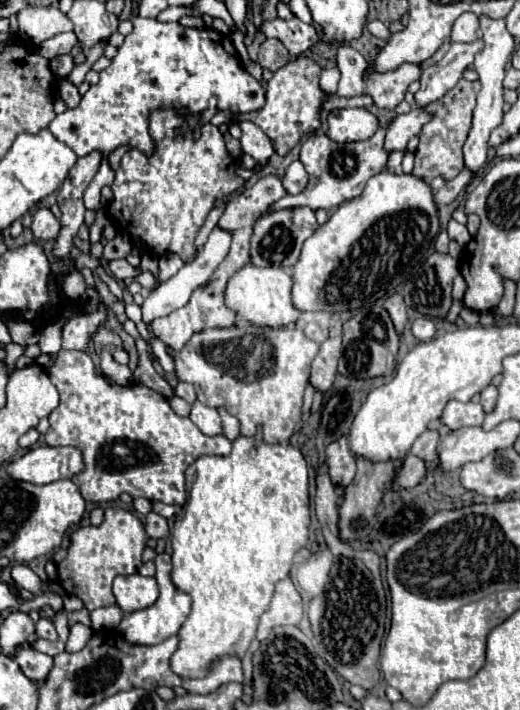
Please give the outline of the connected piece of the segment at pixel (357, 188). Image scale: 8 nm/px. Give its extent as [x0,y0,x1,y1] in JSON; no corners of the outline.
[266,128,388,214]

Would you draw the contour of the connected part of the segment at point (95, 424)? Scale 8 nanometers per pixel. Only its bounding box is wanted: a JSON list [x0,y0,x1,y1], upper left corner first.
[44,350,232,506]

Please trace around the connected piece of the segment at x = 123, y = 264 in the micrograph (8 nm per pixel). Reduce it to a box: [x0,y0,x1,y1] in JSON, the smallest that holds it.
[108,260,140,280]

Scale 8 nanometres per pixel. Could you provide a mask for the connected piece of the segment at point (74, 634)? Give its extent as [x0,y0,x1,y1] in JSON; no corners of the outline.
[66,624,92,652]

